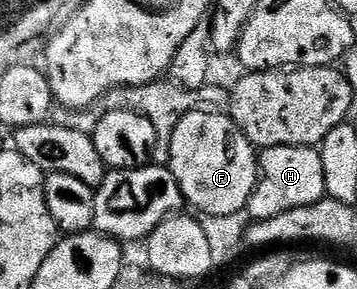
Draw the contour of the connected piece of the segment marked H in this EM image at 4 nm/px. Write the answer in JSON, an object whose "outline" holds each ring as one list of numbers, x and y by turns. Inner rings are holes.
{"outline":[[274,146,265,148,258,156,258,179,256,189,248,200,247,215,252,215,253,221,266,218,278,218,278,214,286,214,286,210,294,210,298,206,310,206,325,199,326,178,322,174,322,158,315,147,303,148,302,146]]}

